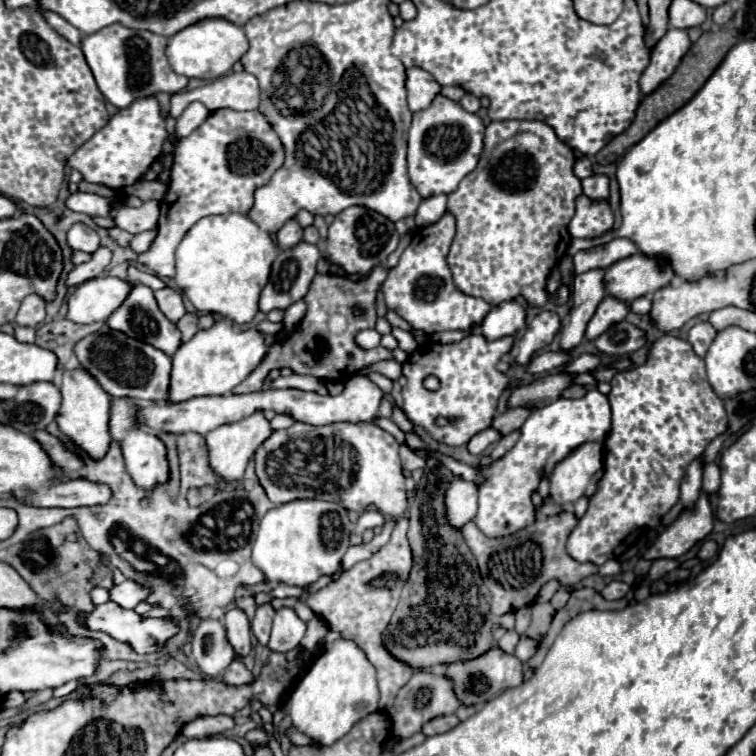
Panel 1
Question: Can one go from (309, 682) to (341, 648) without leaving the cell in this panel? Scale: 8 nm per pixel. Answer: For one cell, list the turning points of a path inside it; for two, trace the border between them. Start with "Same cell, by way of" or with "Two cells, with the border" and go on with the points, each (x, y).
Same cell, by way of (330, 669)

